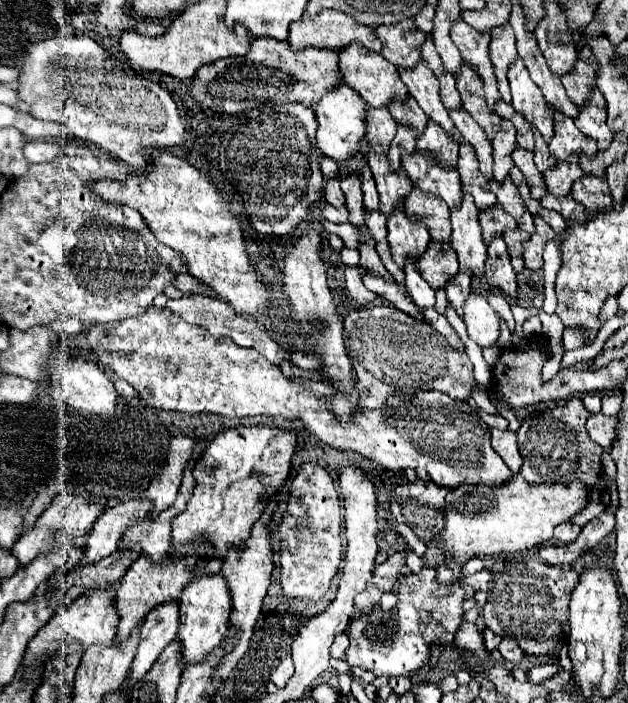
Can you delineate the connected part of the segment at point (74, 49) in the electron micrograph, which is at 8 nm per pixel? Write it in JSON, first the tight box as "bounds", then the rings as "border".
{"bounds":[18,35,184,169],"border":[[[88,35],[58,36],[42,41],[34,41],[26,47],[20,75],[18,75],[18,97],[30,107],[30,115],[42,121],[56,121],[68,129],[76,141],[96,145],[108,151],[118,161],[130,165],[132,169],[146,169],[148,149],[174,147],[184,137],[184,125],[178,115],[178,107],[168,90],[144,77],[144,71],[126,63],[120,53],[120,39],[106,37],[104,41],[94,41]]]}

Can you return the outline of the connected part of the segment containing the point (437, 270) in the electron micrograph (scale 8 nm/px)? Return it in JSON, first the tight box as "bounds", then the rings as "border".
{"bounds":[418,243,458,291],"border":[[[428,243],[426,253],[418,257],[418,271],[434,291],[446,287],[458,273],[458,259],[450,243]]]}

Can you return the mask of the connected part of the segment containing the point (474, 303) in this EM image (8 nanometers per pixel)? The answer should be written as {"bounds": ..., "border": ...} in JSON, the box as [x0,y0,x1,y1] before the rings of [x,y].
{"bounds":[464,293,500,347],"border":[[[470,293],[464,305],[464,323],[470,339],[480,347],[496,345],[500,337],[500,317],[482,293]]]}

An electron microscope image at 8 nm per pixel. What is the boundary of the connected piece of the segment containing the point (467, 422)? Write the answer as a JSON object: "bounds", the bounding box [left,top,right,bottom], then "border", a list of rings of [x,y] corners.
{"bounds":[88,307,512,489],"border":[[[148,307],[144,315],[114,325],[94,325],[88,331],[88,343],[98,359],[120,379],[126,379],[150,407],[190,415],[214,413],[230,419],[250,415],[300,419],[308,431],[330,447],[356,451],[388,469],[422,469],[436,485],[452,489],[462,483],[502,485],[512,477],[512,471],[492,449],[490,429],[480,419],[478,405],[472,399],[456,401],[438,391],[392,395],[382,409],[366,411],[356,405],[352,423],[342,427],[324,403],[328,395],[336,393],[330,383],[284,377],[280,367],[268,363],[256,349],[238,347],[228,337],[216,339],[206,329],[186,323],[168,307]]]}

